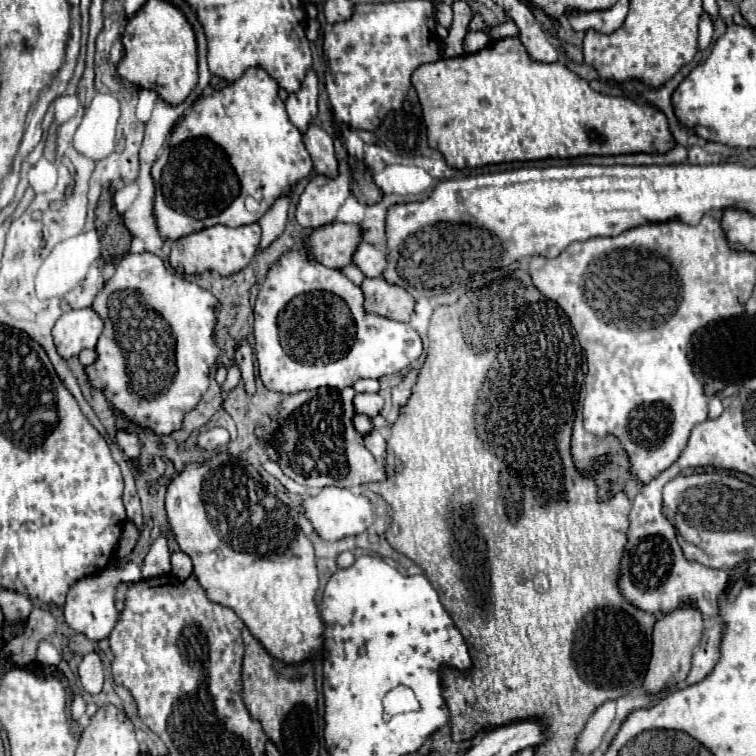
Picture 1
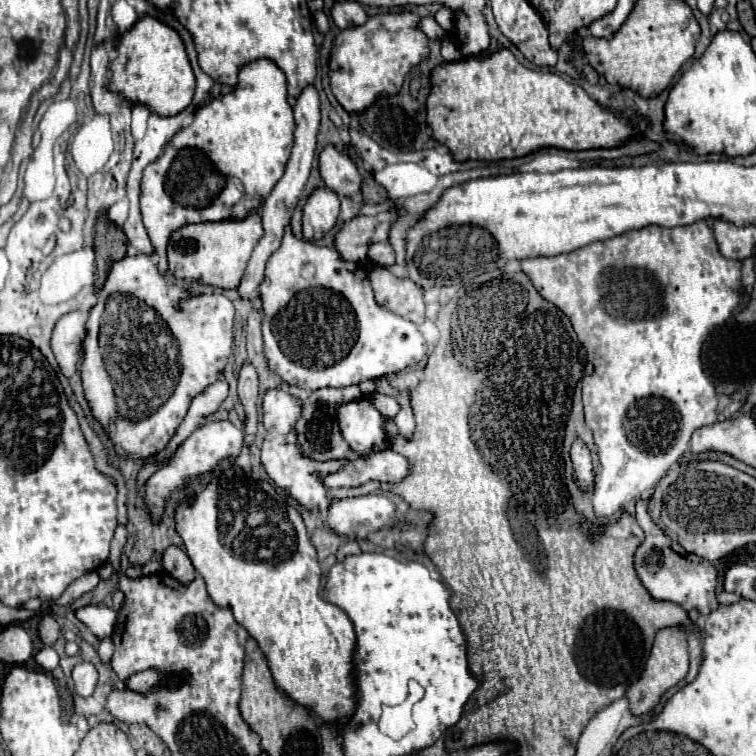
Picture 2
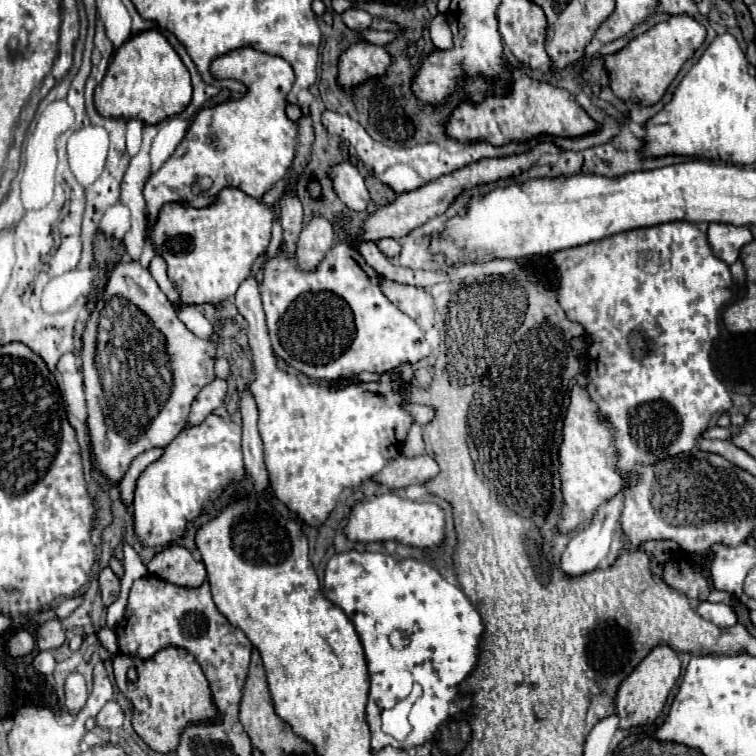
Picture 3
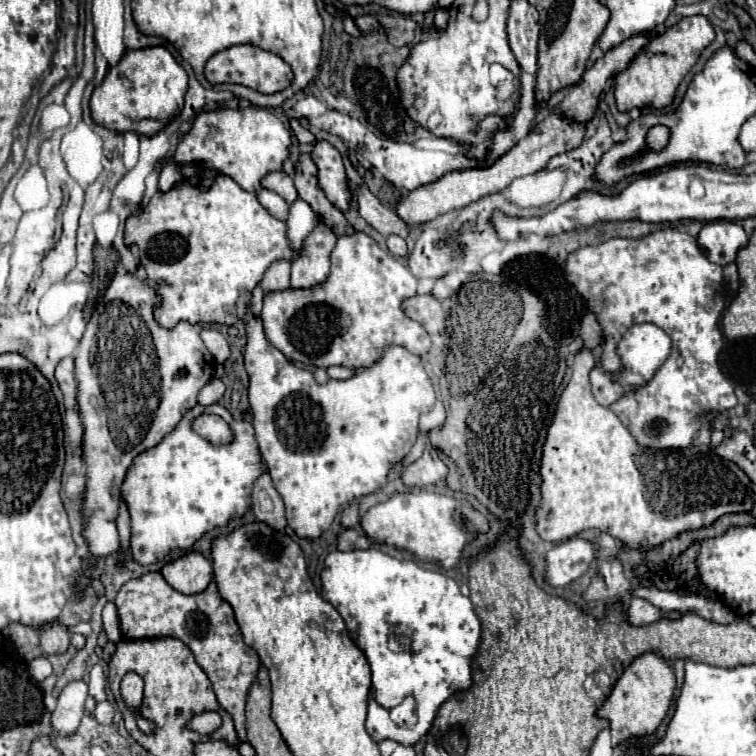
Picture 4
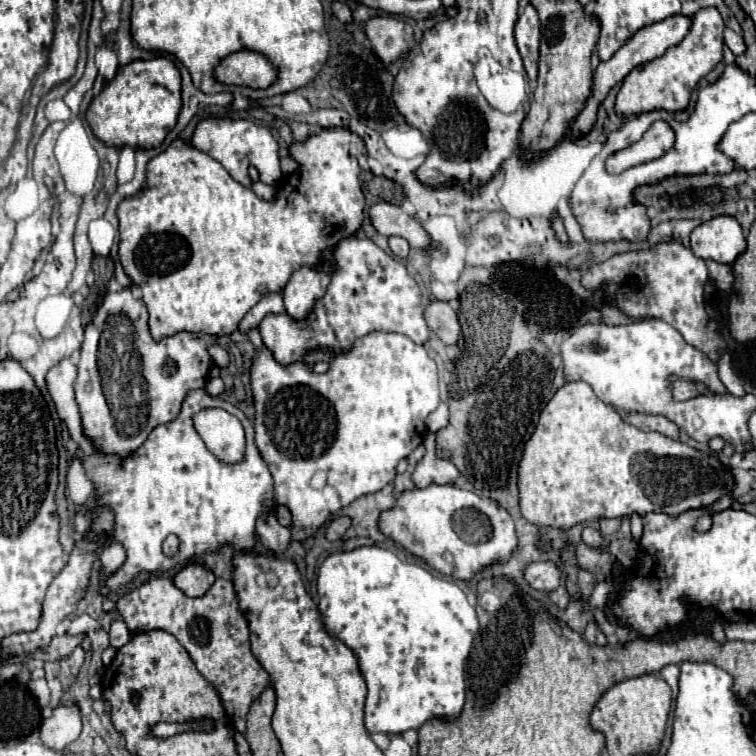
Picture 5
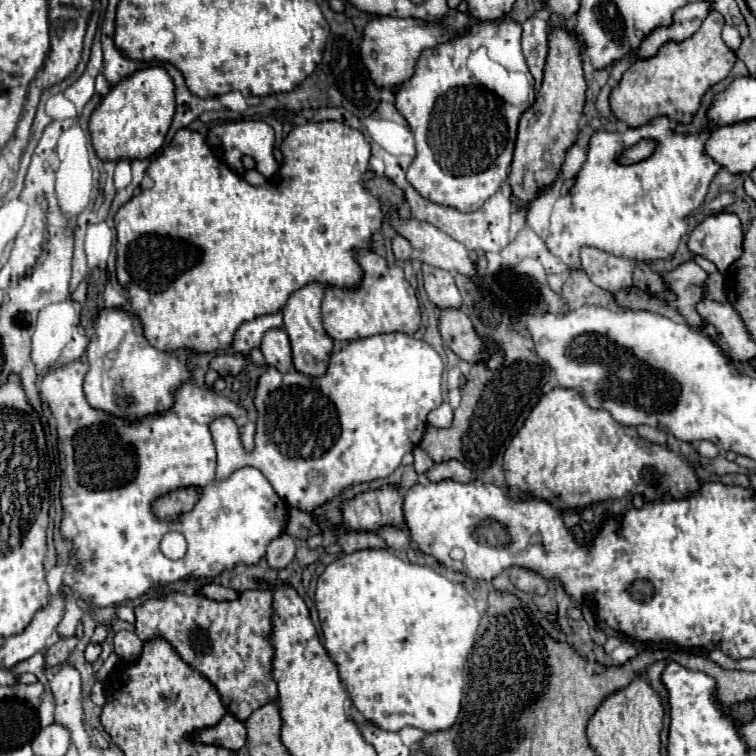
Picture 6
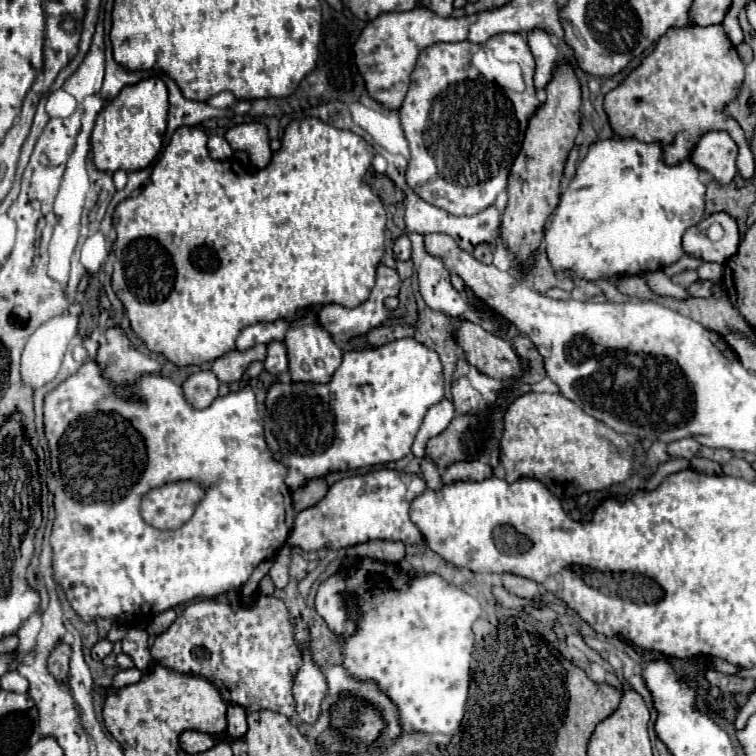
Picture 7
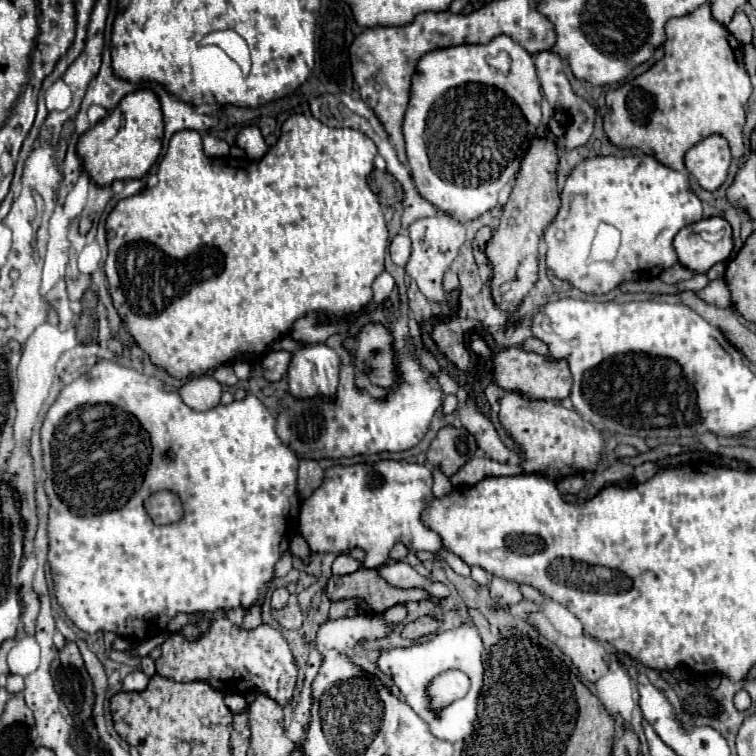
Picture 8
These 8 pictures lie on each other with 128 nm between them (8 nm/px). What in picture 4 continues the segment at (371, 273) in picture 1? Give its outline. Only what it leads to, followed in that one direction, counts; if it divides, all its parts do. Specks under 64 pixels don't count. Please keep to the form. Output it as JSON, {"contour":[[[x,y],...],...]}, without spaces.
{"contour":[[[398,234],[388,236],[388,238],[386,238],[386,246],[388,246],[388,250],[390,250],[396,258],[406,256],[406,242],[404,242],[402,236],[398,236]]]}

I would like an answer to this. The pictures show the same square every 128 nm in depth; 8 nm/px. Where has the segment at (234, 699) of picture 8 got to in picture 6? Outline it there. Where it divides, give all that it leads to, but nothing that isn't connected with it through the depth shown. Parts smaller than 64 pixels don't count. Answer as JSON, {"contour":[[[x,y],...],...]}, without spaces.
{"contour":[[[226,714],[216,726],[194,734],[194,740],[204,744],[220,744],[228,750],[238,752],[246,744],[246,728],[232,714]]]}

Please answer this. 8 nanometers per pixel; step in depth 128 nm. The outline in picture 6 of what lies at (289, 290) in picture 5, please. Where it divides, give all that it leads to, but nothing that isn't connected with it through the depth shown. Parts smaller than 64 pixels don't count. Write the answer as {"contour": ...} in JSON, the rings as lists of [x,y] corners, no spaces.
{"contour":[[[308,282],[300,290],[292,292],[286,306],[282,308],[284,314],[284,330],[292,342],[292,358],[294,368],[306,376],[322,376],[327,370],[330,352],[332,352],[332,338],[322,328],[320,318],[320,302],[324,296],[324,286],[320,282]]]}

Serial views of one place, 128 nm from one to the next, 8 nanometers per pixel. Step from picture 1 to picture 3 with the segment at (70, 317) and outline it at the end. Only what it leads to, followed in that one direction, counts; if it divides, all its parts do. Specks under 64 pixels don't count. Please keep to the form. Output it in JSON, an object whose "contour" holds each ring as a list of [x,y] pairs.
{"contour":[[[72,352],[64,354],[60,360],[58,360],[58,370],[60,372],[76,372],[76,356]]]}

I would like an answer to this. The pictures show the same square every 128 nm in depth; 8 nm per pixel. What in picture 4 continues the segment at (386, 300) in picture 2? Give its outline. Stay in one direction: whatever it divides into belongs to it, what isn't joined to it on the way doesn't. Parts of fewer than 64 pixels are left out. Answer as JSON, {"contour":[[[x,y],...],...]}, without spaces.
{"contour":[[[416,294],[412,298],[406,298],[402,302],[402,308],[406,316],[412,316],[412,320],[422,324],[428,334],[446,330],[446,314],[442,310],[442,304],[432,294]]]}

